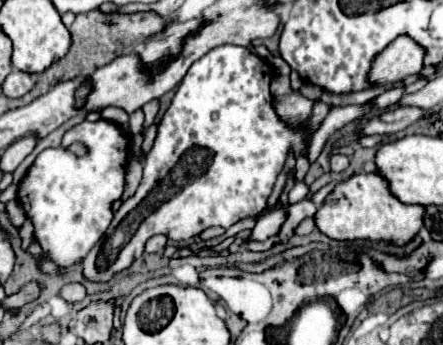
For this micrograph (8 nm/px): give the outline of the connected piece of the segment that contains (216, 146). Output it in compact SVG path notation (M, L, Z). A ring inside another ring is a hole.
M221 45L197 59L185 77L181 79L177 93L157 123L157 137L155 143L145 159L143 165L143 179L139 189L133 197L121 203L121 207L115 211L115 217L105 231L103 239L87 253L83 259L83 273L87 279L93 281L109 281L111 277L123 273L131 267L131 263L141 257L145 241L153 237L155 233L165 235L167 239L185 241L197 237L201 231L221 225L229 229L239 219L257 215L265 209L267 199L273 191L277 175L283 171L283 165L287 161L287 155L293 153L295 159L307 155L311 139L307 133L311 131L311 125L305 127L291 127L289 123L283 123L273 107L273 97L269 91L269 85L275 77L273 67L263 61L259 55L255 55L249 47L241 45ZM135 211L135 219L139 221L137 231L129 237L129 241L121 247L121 251L109 261L99 263L99 255L105 249L105 241L115 233L117 225Z

